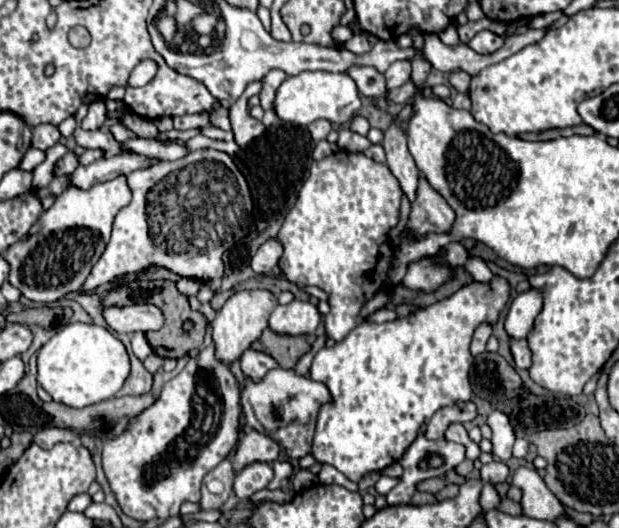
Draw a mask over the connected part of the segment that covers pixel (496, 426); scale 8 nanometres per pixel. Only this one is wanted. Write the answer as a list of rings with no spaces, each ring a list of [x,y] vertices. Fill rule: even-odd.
[[[493,412],[487,418],[487,424],[493,430],[493,456],[497,458],[511,458],[511,450],[513,450],[513,442],[515,442],[515,432],[507,420],[507,416],[503,416],[503,412]]]

